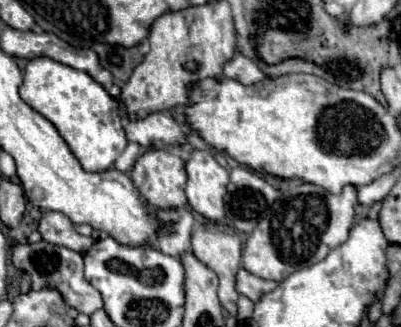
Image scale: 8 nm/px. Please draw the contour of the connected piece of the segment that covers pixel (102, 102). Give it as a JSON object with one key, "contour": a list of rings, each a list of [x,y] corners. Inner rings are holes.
{"contour":[[[35,58],[25,68],[19,94],[31,108],[43,114],[57,128],[85,170],[109,170],[117,156],[125,150],[127,138],[117,116],[115,102],[87,72],[59,64],[51,58]]]}

